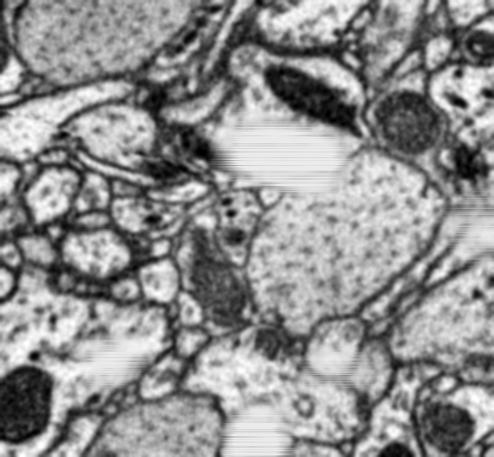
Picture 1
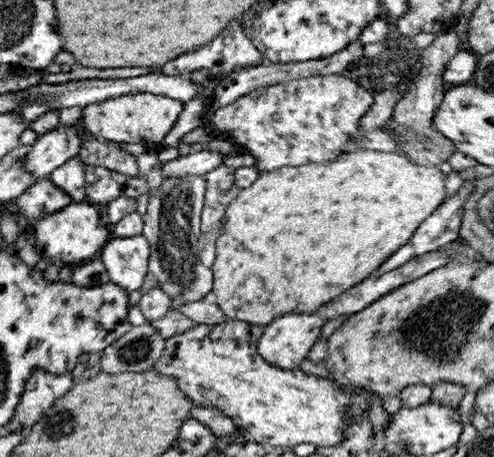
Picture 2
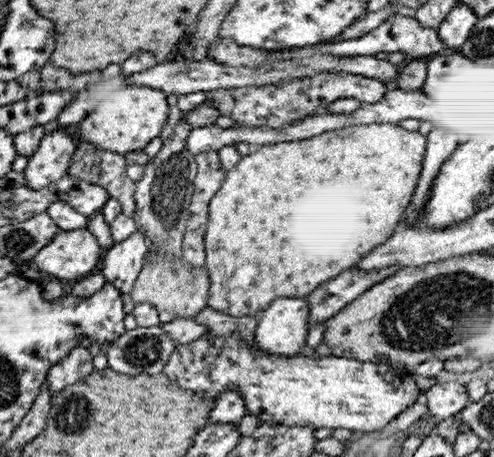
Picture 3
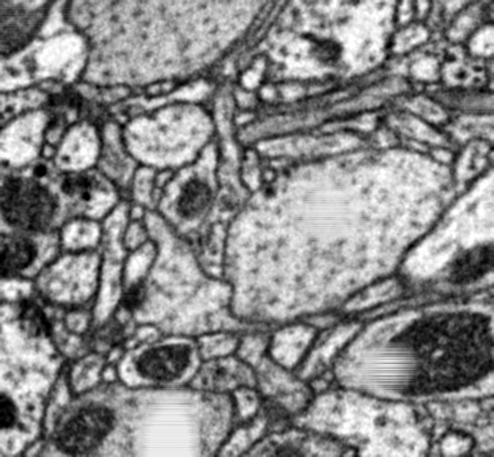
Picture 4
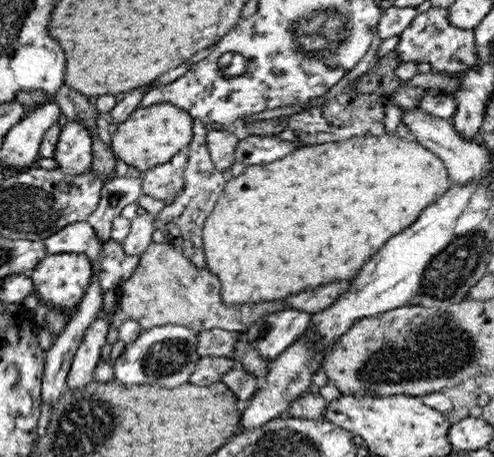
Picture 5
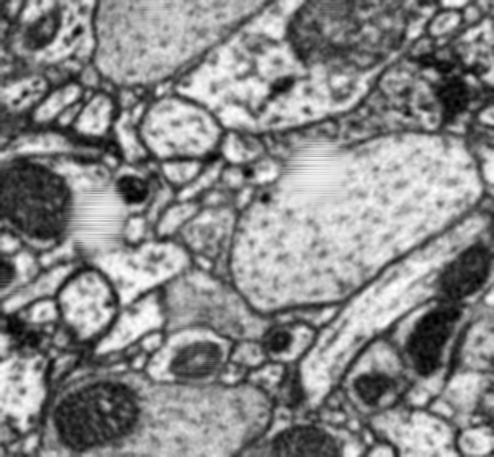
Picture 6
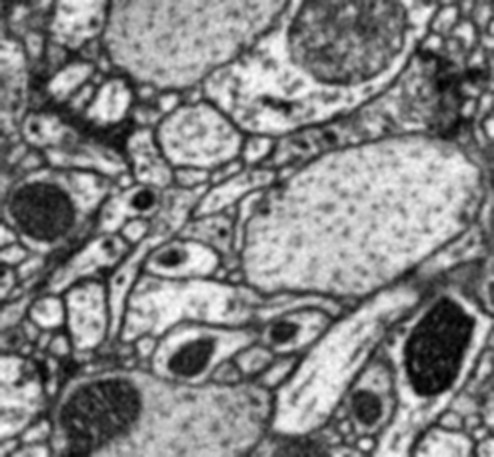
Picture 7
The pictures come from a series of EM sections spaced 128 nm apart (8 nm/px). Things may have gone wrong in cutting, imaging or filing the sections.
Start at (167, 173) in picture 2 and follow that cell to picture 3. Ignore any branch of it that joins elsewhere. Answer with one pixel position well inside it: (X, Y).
(396, 105)

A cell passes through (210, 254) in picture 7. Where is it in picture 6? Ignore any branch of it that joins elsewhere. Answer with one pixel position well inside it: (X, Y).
(133, 271)

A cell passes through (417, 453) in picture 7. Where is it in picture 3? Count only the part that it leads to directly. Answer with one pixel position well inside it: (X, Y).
(334, 393)

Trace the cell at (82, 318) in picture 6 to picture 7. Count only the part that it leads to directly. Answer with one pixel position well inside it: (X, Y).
(87, 319)

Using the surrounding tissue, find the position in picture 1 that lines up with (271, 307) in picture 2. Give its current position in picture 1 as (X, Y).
(308, 308)

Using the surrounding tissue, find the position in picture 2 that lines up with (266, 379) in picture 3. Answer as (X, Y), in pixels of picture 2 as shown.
(259, 385)

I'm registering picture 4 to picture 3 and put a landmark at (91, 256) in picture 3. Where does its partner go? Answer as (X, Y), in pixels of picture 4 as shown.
(96, 269)

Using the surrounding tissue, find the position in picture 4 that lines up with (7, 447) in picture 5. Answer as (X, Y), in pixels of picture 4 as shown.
(16, 433)

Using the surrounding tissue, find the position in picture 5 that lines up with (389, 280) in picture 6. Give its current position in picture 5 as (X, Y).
(377, 271)

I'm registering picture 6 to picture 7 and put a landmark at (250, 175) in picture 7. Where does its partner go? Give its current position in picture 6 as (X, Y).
(243, 175)

